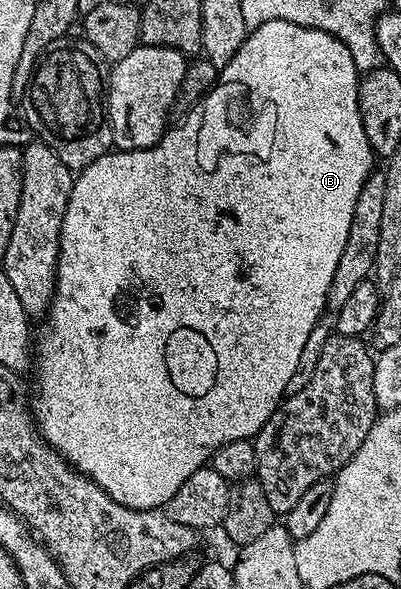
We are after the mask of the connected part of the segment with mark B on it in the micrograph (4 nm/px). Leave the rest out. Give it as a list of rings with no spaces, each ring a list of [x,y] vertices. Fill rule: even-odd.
[[[273,20],[264,22],[264,26],[253,29],[247,35],[246,40],[240,46],[236,58],[228,62],[228,66],[220,69],[221,82],[214,85],[207,92],[205,98],[191,108],[185,120],[175,123],[167,130],[157,144],[151,148],[141,148],[124,152],[111,150],[104,153],[96,162],[92,162],[87,168],[81,169],[75,175],[72,194],[68,198],[68,210],[64,210],[64,222],[60,226],[60,250],[58,251],[58,269],[54,279],[54,298],[50,301],[49,309],[44,317],[42,329],[36,332],[36,368],[38,364],[38,393],[32,396],[32,411],[38,426],[38,432],[46,439],[46,443],[62,455],[76,472],[81,472],[90,480],[100,486],[120,506],[128,506],[136,510],[158,510],[184,486],[192,474],[196,474],[198,468],[207,467],[208,461],[213,457],[214,451],[228,442],[237,440],[250,440],[258,435],[258,432],[268,422],[270,415],[278,409],[286,396],[288,382],[292,382],[292,373],[300,362],[300,350],[304,350],[304,342],[308,342],[308,334],[312,334],[312,326],[316,326],[318,320],[323,319],[327,311],[326,295],[328,286],[332,286],[332,274],[336,274],[336,265],[340,263],[340,254],[344,250],[344,242],[348,242],[348,230],[352,230],[352,210],[356,210],[356,198],[360,198],[362,182],[366,180],[372,171],[370,159],[372,153],[370,143],[364,134],[364,122],[360,118],[360,106],[358,105],[358,82],[360,73],[356,62],[352,62],[352,54],[348,54],[348,46],[337,40],[332,34],[315,28],[296,26],[292,22]]]

